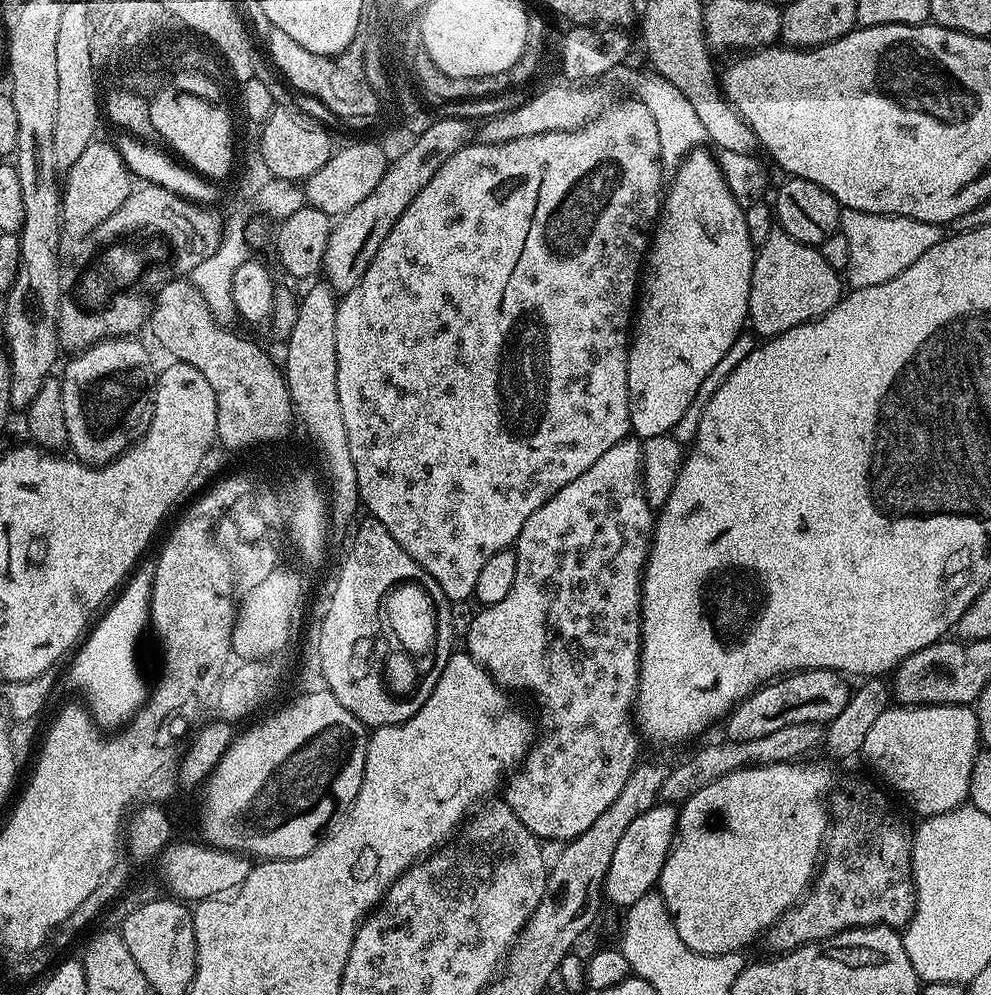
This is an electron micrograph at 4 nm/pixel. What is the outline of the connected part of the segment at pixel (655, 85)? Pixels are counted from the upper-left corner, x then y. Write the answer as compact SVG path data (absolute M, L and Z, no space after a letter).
M619 65L613 69L612 76L624 84L634 81L631 95L640 100L642 106L646 106L646 110L650 110L650 115L654 117L654 127L658 130L660 163L664 165L665 169L675 169L688 153L709 143L706 129L701 125L697 113L690 106L685 95L674 86L674 82L667 82L655 72L636 77L625 65Z

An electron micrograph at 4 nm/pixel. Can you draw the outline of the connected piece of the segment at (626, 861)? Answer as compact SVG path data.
M657 802L650 810L638 814L622 834L618 847L614 850L614 859L610 870L606 870L603 899L617 904L620 910L627 910L631 904L638 902L646 893L657 887L662 866L666 862L672 842L676 839L676 823L680 813L672 802Z

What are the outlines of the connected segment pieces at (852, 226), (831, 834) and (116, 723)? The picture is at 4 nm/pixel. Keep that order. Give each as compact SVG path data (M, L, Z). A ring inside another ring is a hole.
M846 208L840 214L840 226L838 229L846 238L850 246L850 262L846 269L846 280L852 288L865 288L866 286L878 286L882 282L890 282L906 266L914 266L926 250L938 246L945 239L946 232L939 224L930 222L918 222L914 218L905 216L879 216L878 214L866 214L862 210Z
M844 780L841 784L839 781L833 787L822 867L804 899L786 910L776 925L768 929L766 941L773 953L792 952L804 944L837 936L851 928L885 924L887 928L903 930L912 921L916 909L916 883L912 877L913 833L892 809L889 793L880 788L875 788L868 780Z
M145 559L133 569L130 579L123 585L119 594L109 603L110 608L104 616L95 621L91 630L87 633L85 640L79 645L77 652L73 655L73 662L70 666L70 680L80 690L85 698L84 702L91 713L93 719L101 728L105 730L116 730L126 724L139 711L141 705L147 699L148 686L145 686L144 680L138 668L136 660L136 648L142 634L142 630L150 622L152 583L158 578L157 563Z

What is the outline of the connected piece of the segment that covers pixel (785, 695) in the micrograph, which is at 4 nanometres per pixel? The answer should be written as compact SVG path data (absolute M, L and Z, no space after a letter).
M806 668L802 672L781 676L749 694L728 713L727 739L762 738L774 730L782 730L782 726L794 726L794 722L827 725L835 716L842 714L842 710L846 710L846 702L853 693L847 682L841 673L833 672L830 668Z

